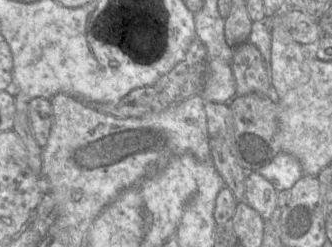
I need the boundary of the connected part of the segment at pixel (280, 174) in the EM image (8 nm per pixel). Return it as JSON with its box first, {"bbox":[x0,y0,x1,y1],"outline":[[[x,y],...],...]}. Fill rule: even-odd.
{"bbox":[255,152,304,192],"outline":[[[279,152],[268,165],[255,172],[266,178],[278,192],[290,190],[304,175],[298,159],[287,152]]]}

